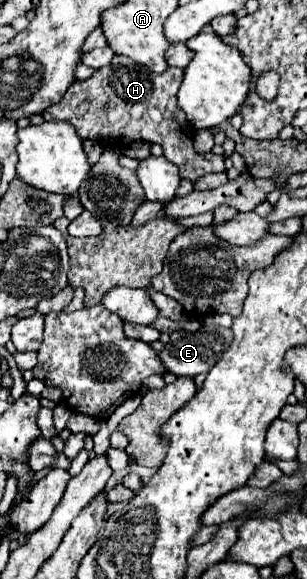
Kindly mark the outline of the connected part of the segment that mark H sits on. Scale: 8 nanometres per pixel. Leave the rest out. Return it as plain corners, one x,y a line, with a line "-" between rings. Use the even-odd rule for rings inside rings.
117,54
109,66
99,68
91,78
73,82
65,98
59,104
49,106
41,116
45,120
69,122
81,140
95,140
103,146
127,146
139,140
155,142
163,148
165,158
179,168
179,176
187,180
197,180
209,172
225,172
225,156
213,152
197,154
193,150
193,128
185,114
177,110
181,78
183,70
179,68
167,68
163,74
155,74
139,62
-
151,110
161,110
161,122
151,118

